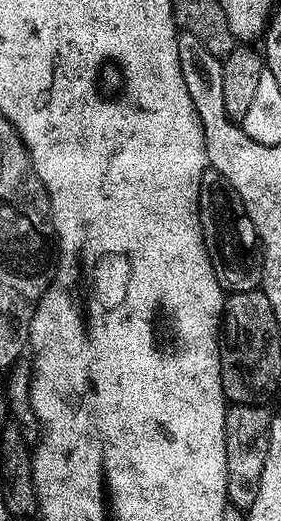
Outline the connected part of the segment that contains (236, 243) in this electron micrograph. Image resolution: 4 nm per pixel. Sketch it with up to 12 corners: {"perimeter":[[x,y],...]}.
{"perimeter":[[201,175],[199,222],[224,294],[260,288],[263,254],[233,183]]}

